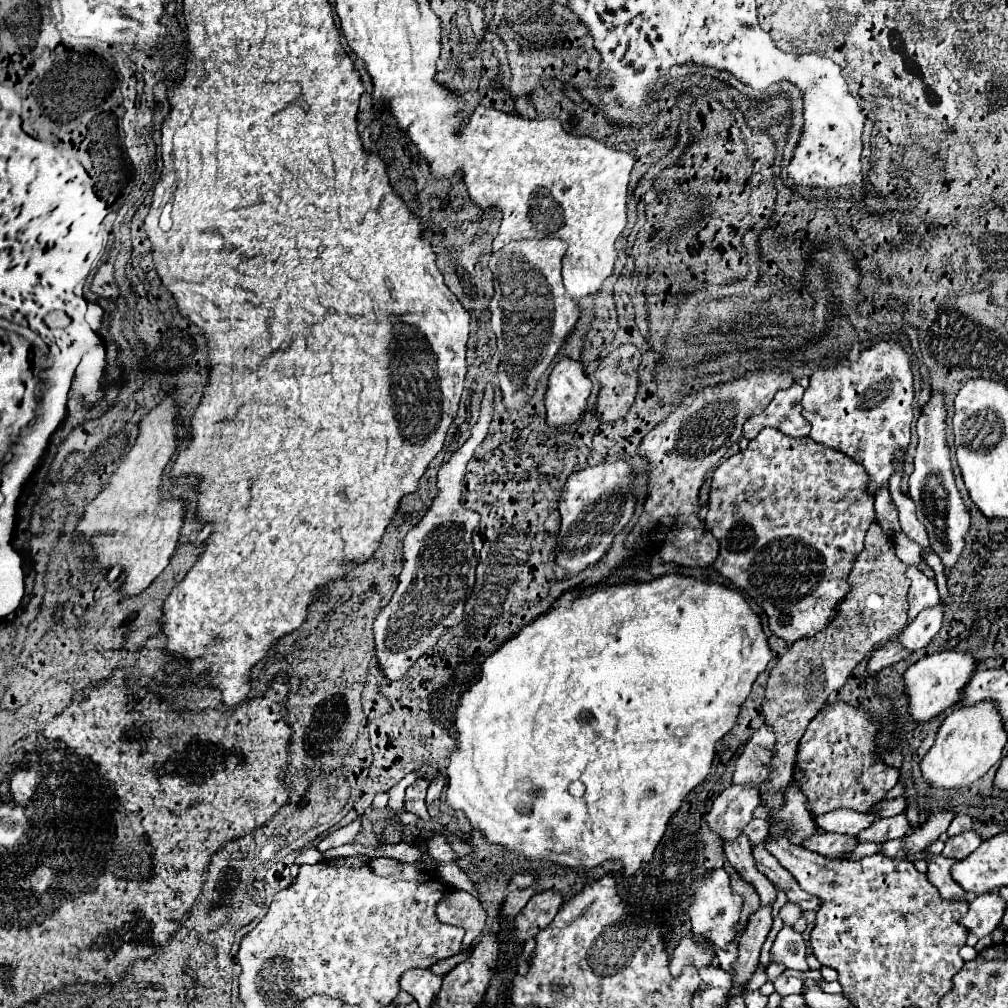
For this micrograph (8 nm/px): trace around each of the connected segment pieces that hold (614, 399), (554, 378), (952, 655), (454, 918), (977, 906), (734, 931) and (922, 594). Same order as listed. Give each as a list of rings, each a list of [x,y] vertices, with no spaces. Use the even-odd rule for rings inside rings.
[[[620,345],[614,349],[596,369],[600,375],[600,395],[596,403],[596,413],[604,421],[616,421],[628,413],[638,393],[638,365],[640,351],[634,345]]]
[[[562,359],[550,375],[550,387],[546,393],[548,425],[564,427],[582,421],[590,393],[592,381],[586,377],[584,367],[572,359]]]
[[[942,651],[926,655],[918,663],[914,663],[904,673],[906,693],[910,697],[910,715],[914,717],[914,721],[928,721],[938,713],[946,711],[948,707],[954,707],[958,701],[962,701],[964,685],[968,685],[968,681],[972,679],[974,669],[976,669],[976,657],[964,651]]]
[[[452,889],[452,895],[438,905],[436,915],[442,923],[456,925],[466,931],[462,951],[470,949],[472,941],[482,933],[486,923],[486,911],[482,909],[480,901],[458,889]]]
[[[996,891],[984,893],[970,901],[970,909],[960,919],[960,923],[976,937],[986,937],[1000,925],[1004,909],[1006,901]]]
[[[712,869],[708,873],[704,873],[702,883],[698,887],[698,891],[694,893],[694,901],[688,907],[688,915],[690,915],[690,923],[692,929],[706,929],[708,931],[708,939],[720,947],[726,949],[730,943],[736,941],[736,937],[740,937],[740,933],[744,931],[744,927],[738,927],[740,921],[740,911],[742,911],[742,897],[736,895],[730,887],[730,877],[724,869]]]
[[[914,565],[908,567],[908,577],[912,579],[912,587],[910,587],[910,593],[908,593],[908,603],[910,603],[908,617],[914,619],[924,609],[924,605],[926,607],[936,605],[940,601],[940,595],[938,595],[938,589],[936,589],[936,581],[928,579]]]

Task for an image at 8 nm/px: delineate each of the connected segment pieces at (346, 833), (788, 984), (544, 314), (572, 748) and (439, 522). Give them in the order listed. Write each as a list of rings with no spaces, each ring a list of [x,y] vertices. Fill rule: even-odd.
[[[360,819],[352,821],[350,825],[342,827],[342,829],[336,829],[336,831],[330,833],[330,835],[326,835],[326,837],[318,843],[316,849],[318,849],[320,853],[324,853],[324,851],[328,851],[328,849],[332,849],[332,847],[340,847],[340,845],[352,843],[354,837],[358,835],[358,831],[360,831]]]
[[[786,975],[776,977],[772,983],[774,983],[776,993],[780,993],[780,995],[800,993],[800,989],[802,989],[802,981],[800,981],[800,979],[796,979],[796,977],[786,977]]]
[[[520,239],[510,241],[504,249],[494,251],[488,257],[488,267],[494,275],[494,295],[488,303],[488,311],[500,353],[496,383],[502,391],[506,411],[520,411],[528,403],[528,399],[536,393],[538,379],[544,375],[544,371],[548,369],[560,347],[566,343],[568,335],[574,331],[580,319],[580,307],[564,293],[560,275],[560,263],[566,253],[566,245],[568,243],[560,239]]]
[[[670,573],[646,583],[618,583],[590,595],[576,597],[570,607],[550,609],[540,619],[522,627],[508,643],[484,661],[478,681],[462,695],[456,713],[458,751],[452,753],[448,765],[448,805],[452,809],[462,809],[468,821],[482,829],[490,843],[502,845],[530,859],[568,867],[596,867],[604,861],[618,859],[624,867],[624,875],[632,877],[642,863],[652,859],[674,811],[678,811],[686,795],[710,773],[716,743],[734,727],[740,707],[750,695],[752,683],[766,669],[770,659],[772,651],[762,631],[760,617],[750,609],[740,589],[730,589],[722,583]]]
[[[486,385],[482,399],[480,419],[476,421],[470,439],[444,463],[438,471],[438,497],[434,499],[428,513],[422,521],[408,531],[404,539],[404,567],[398,575],[398,587],[390,603],[380,611],[374,621],[374,639],[376,639],[376,659],[380,663],[382,675],[398,681],[408,669],[432,649],[438,637],[448,627],[456,627],[464,617],[464,603],[472,593],[474,575],[476,575],[476,555],[472,547],[472,531],[480,521],[476,511],[470,511],[460,505],[460,487],[474,449],[484,441],[488,425],[494,413],[494,385]]]

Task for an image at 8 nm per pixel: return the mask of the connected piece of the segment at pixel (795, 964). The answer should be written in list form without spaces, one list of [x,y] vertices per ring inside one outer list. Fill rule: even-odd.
[[[784,925],[782,931],[778,933],[772,951],[770,951],[772,961],[784,963],[788,969],[802,969],[806,971],[806,943],[800,933],[796,933],[790,925]]]

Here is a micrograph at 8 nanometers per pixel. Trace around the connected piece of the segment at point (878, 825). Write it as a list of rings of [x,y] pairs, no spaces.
[[[904,813],[896,815],[896,817],[888,817],[888,819],[876,819],[868,829],[864,829],[864,833],[858,835],[860,843],[884,843],[890,839],[900,839],[906,835],[906,831],[910,829],[910,823],[906,819]]]

